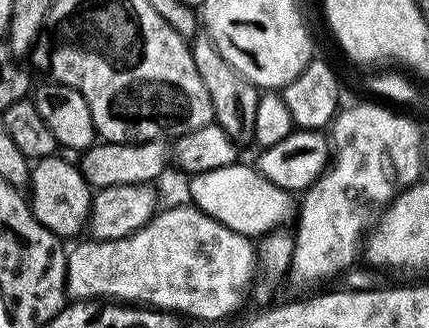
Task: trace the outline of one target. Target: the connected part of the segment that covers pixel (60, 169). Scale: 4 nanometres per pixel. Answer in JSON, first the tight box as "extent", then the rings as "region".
{"extent":[27,155,94,238],"region":[[[60,155],[44,156],[32,165],[27,196],[31,201],[33,217],[47,230],[54,232],[59,238],[65,236],[80,237],[86,231],[89,222],[89,211],[93,208],[94,189],[83,178],[80,167],[76,163],[68,164],[60,160]]]}

